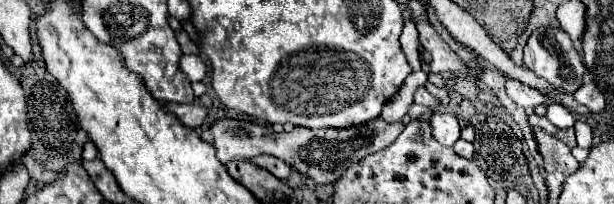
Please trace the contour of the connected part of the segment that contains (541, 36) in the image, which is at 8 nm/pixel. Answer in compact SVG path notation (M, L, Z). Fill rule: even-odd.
M539 28L539 30L535 30L523 48L523 62L537 76L545 78L553 86L563 88L565 92L571 92L571 94L581 86L581 78L585 74L585 64L573 46L573 40L561 28Z

